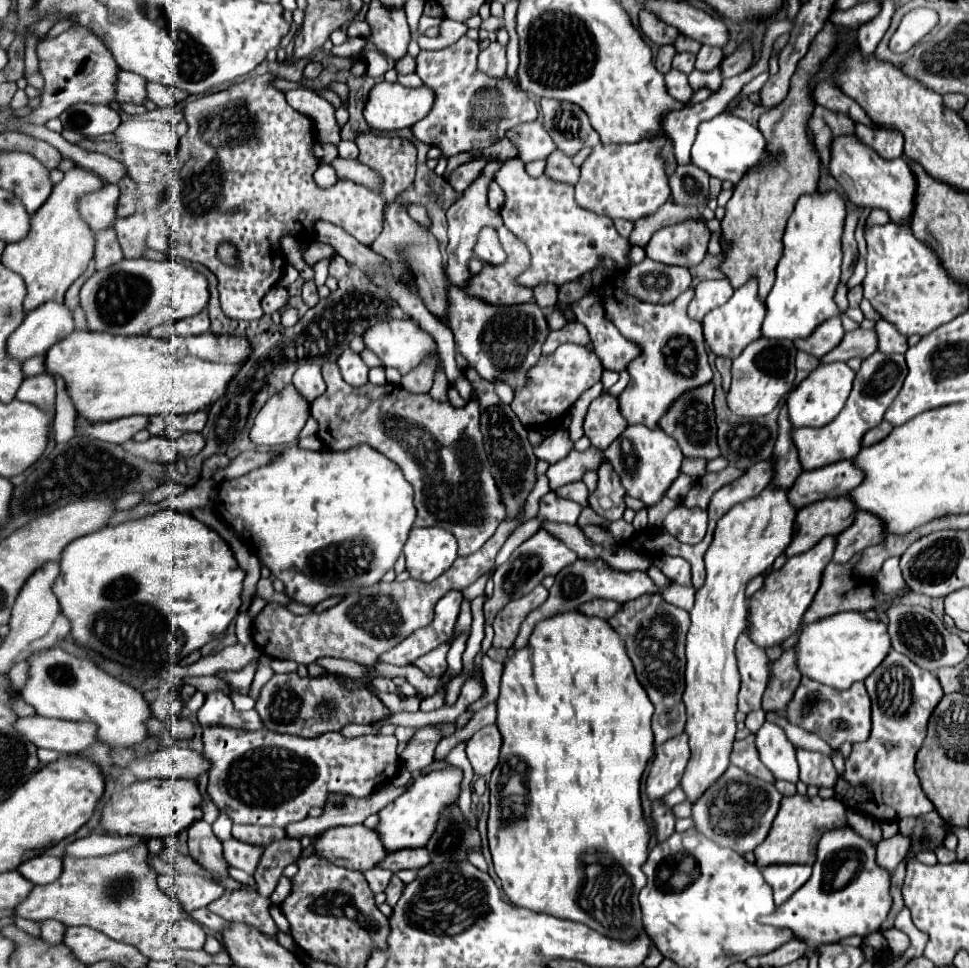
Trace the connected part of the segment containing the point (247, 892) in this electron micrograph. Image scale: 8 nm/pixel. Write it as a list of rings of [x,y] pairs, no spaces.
[[[236,889],[236,891],[226,891],[218,901],[212,901],[208,909],[224,919],[254,925],[262,933],[268,933],[270,937],[274,937],[278,927],[268,913],[270,905],[272,901],[262,897],[254,889]]]

